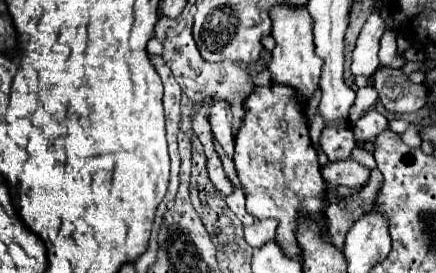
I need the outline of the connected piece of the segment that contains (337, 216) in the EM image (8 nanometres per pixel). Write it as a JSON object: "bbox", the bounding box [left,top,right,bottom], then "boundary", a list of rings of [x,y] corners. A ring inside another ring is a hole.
{"bbox":[326,169,382,249],"boundary":[[[372,169],[370,179],[364,183],[364,187],[358,195],[330,203],[330,207],[326,209],[328,235],[336,249],[342,249],[344,237],[346,237],[348,229],[352,227],[352,223],[366,211],[374,209],[376,193],[380,191],[380,185],[382,185],[382,173],[380,173],[380,169]]]}

